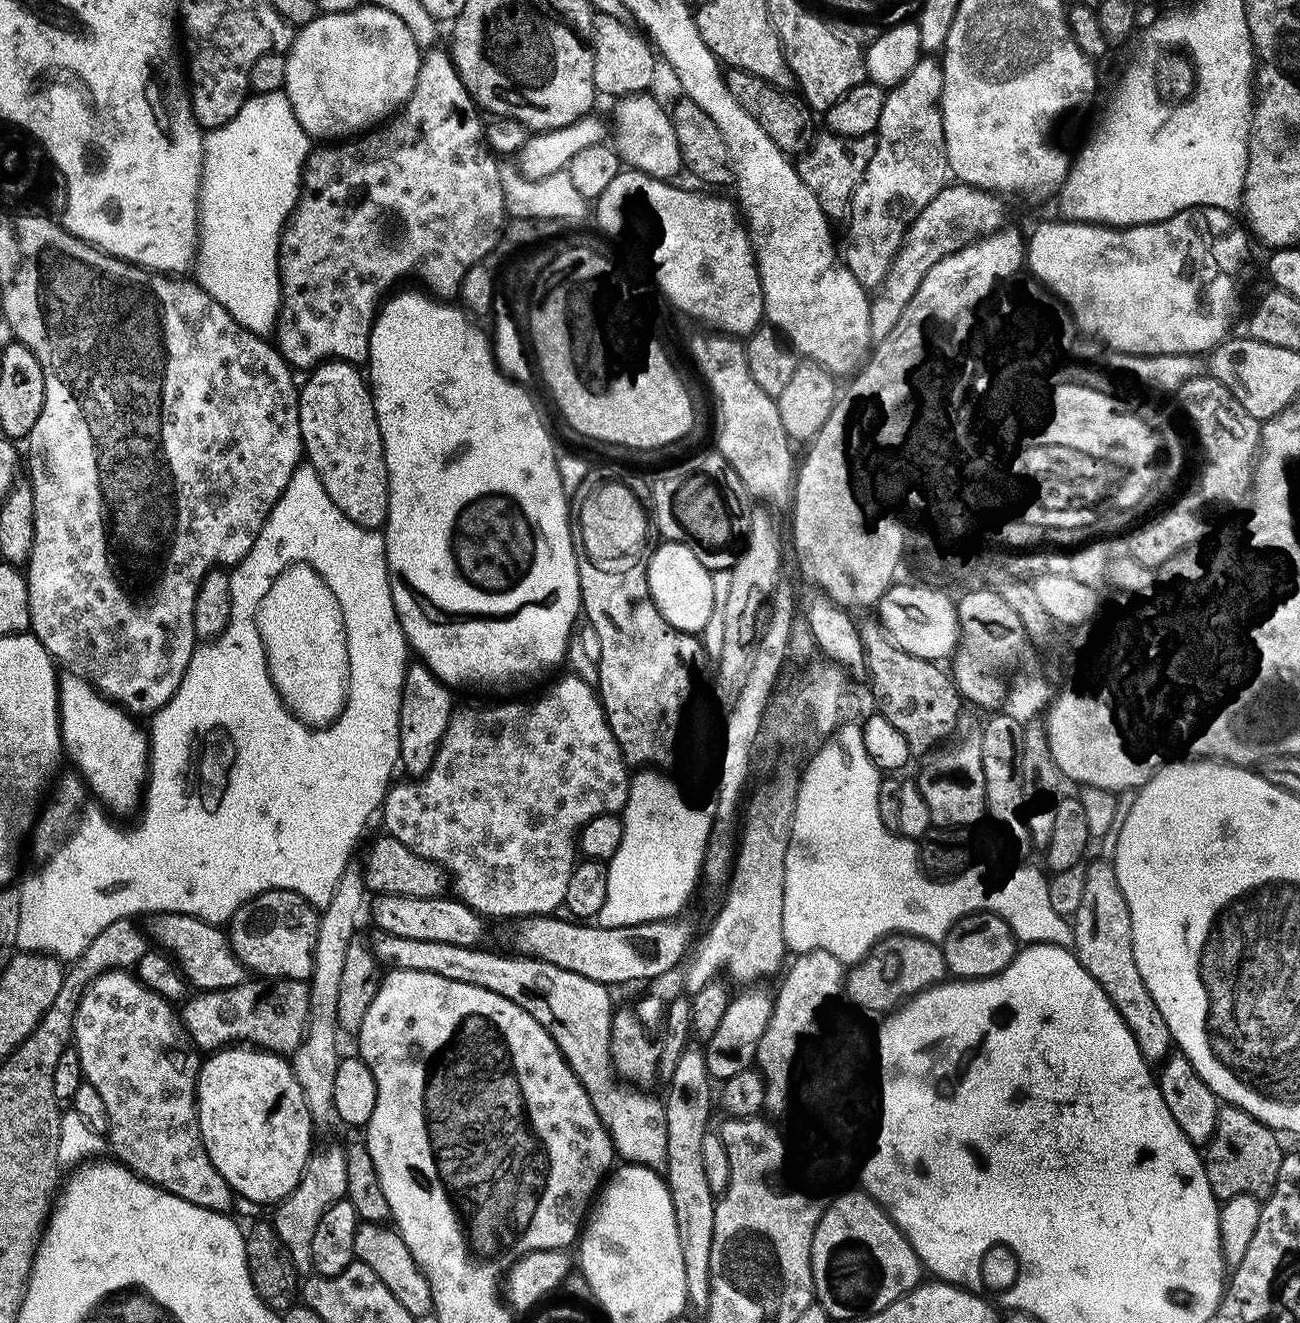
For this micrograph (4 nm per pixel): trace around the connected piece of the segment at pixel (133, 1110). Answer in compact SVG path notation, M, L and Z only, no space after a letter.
M113 970L96 976L85 988L72 1016L71 1043L76 1049L86 1083L94 1086L104 1103L108 1131L106 1144L111 1155L125 1164L135 1176L190 1202L193 1208L205 1208L210 1214L228 1214L233 1210L231 1186L214 1170L210 1154L202 1142L196 1113L196 1077L202 1056L184 1030L181 1017L171 1003L150 990L128 970Z

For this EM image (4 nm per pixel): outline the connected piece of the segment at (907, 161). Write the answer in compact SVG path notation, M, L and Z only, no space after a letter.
M920 59L912 73L885 95L880 126L875 133L876 149L868 168L864 171L864 181L857 186L855 194L852 195L850 215L847 217L848 240L852 243L852 248L846 249L845 252L843 249L842 259L854 274L854 278L858 278L858 282L866 290L880 287L914 218L922 214L922 210L940 193L941 188L945 187L950 176L944 123L940 113L944 70L937 61L935 64L932 60L935 59Z

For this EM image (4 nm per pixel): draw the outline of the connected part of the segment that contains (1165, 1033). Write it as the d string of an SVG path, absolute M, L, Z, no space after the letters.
M1100 860L1088 868L1084 876L1084 889L1080 892L1080 901L1076 904L1076 920L1071 921L1074 951L1082 966L1102 986L1110 1002L1122 1014L1122 1022L1134 1034L1138 1050L1149 1065L1156 1066L1168 1059L1174 1045L1170 1026L1162 1018L1162 1010L1150 998L1142 974L1138 974L1138 962L1134 962L1134 942L1132 941L1132 923L1122 886L1118 886L1118 874L1111 863Z

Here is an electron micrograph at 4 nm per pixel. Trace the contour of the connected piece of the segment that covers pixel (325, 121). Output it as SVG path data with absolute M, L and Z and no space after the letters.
M362 4L348 12L321 13L293 37L285 57L284 93L304 132L315 141L330 142L379 123L391 106L405 101L415 91L421 59L422 52L412 32L389 10Z

